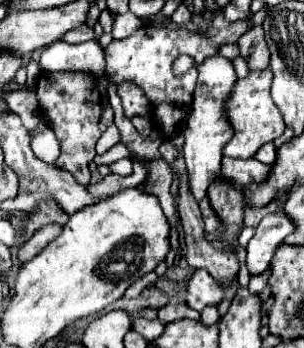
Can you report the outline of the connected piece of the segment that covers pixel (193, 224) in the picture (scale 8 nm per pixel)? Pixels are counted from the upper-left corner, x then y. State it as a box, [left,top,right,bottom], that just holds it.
[170,157,240,317]

